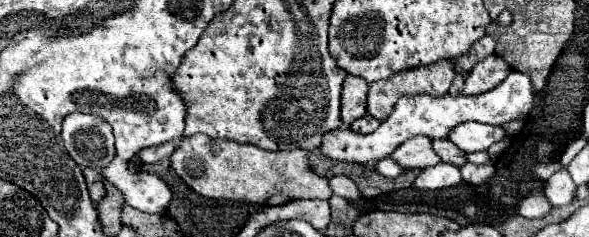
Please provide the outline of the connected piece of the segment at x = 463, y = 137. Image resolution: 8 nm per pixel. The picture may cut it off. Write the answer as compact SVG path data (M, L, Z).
M466 122L456 126L450 132L450 140L458 144L464 152L480 152L488 150L490 144L496 144L498 140L508 140L510 134L504 128L494 128L490 124L480 124L480 122Z

